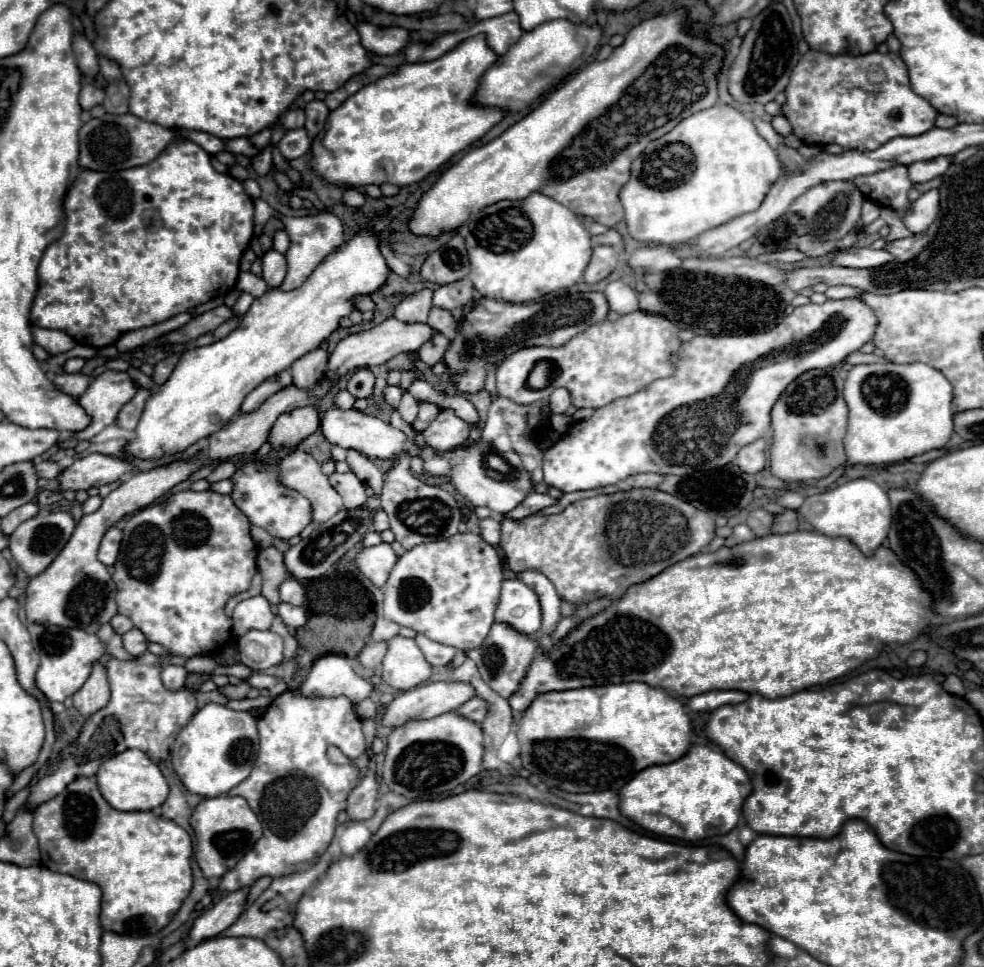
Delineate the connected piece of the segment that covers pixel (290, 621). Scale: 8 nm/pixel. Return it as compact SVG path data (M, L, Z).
M280 603L278 605L278 615L282 617L282 621L288 627L302 627L308 619L308 613L304 607L296 607L296 605L288 605L288 603Z

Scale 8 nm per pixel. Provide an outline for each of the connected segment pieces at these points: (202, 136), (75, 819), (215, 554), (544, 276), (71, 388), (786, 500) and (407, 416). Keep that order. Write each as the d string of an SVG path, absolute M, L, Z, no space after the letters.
M180 131L182 135L186 135L188 139L194 139L206 153L210 155L216 155L220 151L226 151L226 143L214 135L208 135L208 133L192 133L192 131Z
M80 777L72 781L60 795L34 809L34 835L40 843L42 865L50 871L68 873L96 883L102 889L102 913L100 923L106 931L130 933L134 937L154 935L164 929L172 915L180 909L182 901L192 889L192 839L174 821L156 817L152 811L124 813L108 805L98 791L96 779Z
M180 491L180 493L174 493L166 501L160 501L160 503L154 503L154 505L148 505L148 507L136 511L126 521L120 555L118 555L118 561L114 565L116 571L112 575L112 579L114 579L116 587L118 587L118 593L116 593L116 601L118 601L118 607L120 607L118 613L128 615L132 619L134 627L138 627L146 635L148 641L164 645L166 649L172 651L172 655L194 657L194 655L200 655L200 653L206 653L206 651L222 649L230 639L230 627L232 627L232 621L224 615L224 605L232 595L242 593L242 591L246 591L250 587L250 581L252 581L254 573L258 571L256 569L256 555L258 555L258 545L254 543L254 539L250 535L250 519L236 507L232 497L220 495L220 493L214 493L214 491L204 491L204 493Z
M532 193L518 201L498 201L472 215L460 231L466 237L474 289L490 299L528 303L576 285L592 255L592 237L578 215L554 199Z
M62 373L62 375L54 375L52 383L56 385L58 391L62 391L66 395L72 395L72 397L80 397L86 391L90 379L86 375L82 375L82 373L74 373L74 375Z
M794 491L784 493L782 497L778 497L778 499L776 499L776 503L784 505L784 507L788 507L788 509L798 509L798 507L802 505L802 501L804 501L804 497L802 497L800 493L794 493Z
M404 393L402 401L400 401L400 405L398 405L398 411L400 411L400 415L402 415L404 421L414 423L414 419L416 419L416 415L418 415L418 401L416 401L410 393Z

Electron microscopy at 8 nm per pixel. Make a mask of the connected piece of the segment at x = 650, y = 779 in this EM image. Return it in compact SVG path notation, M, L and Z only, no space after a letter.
M690 745L688 753L666 765L652 765L626 783L618 795L618 809L642 829L678 839L702 841L730 833L742 813L744 799L752 793L752 783L744 767L728 759L722 751L706 745Z

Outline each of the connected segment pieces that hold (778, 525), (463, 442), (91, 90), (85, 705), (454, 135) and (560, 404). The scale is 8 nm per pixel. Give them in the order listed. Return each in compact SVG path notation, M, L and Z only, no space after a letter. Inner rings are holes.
M786 511L786 513L780 513L776 515L776 521L774 521L774 533L790 533L790 531L796 531L798 529L798 519L796 519L796 511Z
M442 409L434 421L422 431L424 443L434 447L438 453L448 453L460 447L466 447L470 441L472 425L462 421L454 409Z
M84 83L82 91L80 91L80 105L82 105L82 109L90 111L94 105L102 105L104 97L106 97L104 89L100 89L92 83Z
M96 663L92 667L92 673L90 673L88 681L82 685L82 689L78 689L74 693L72 699L74 699L74 707L84 717L94 715L98 709L102 709L108 703L108 699L110 699L110 685L108 685L106 667L102 663Z
M474 35L458 43L440 59L400 65L394 75L382 77L376 83L362 87L358 93L348 97L342 107L330 113L322 141L318 137L312 147L312 169L328 183L338 183L340 187L362 187L368 183L410 185L424 179L426 175L442 167L452 155L482 139L496 123L500 123L508 115L500 107L480 105L474 101L482 75L498 63L500 55L490 49L486 35Z
M564 387L554 389L554 393L550 395L550 409L552 413L564 413L570 407L570 393Z

